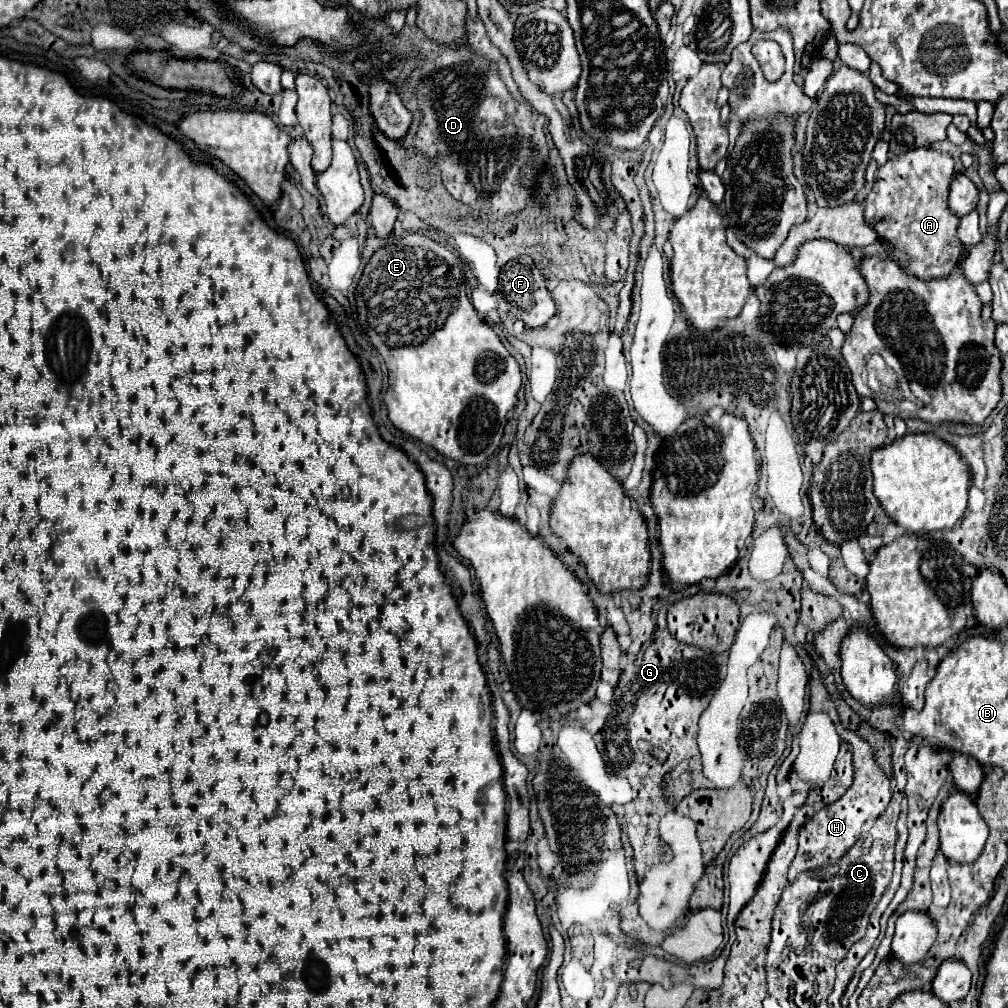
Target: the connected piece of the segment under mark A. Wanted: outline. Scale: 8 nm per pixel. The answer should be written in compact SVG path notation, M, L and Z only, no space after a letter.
M918 148L892 156L882 164L876 172L876 182L866 196L866 222L882 240L890 242L900 252L900 266L922 280L950 274L962 254L962 242L956 236L958 218L946 208L952 178L954 160L950 154Z

